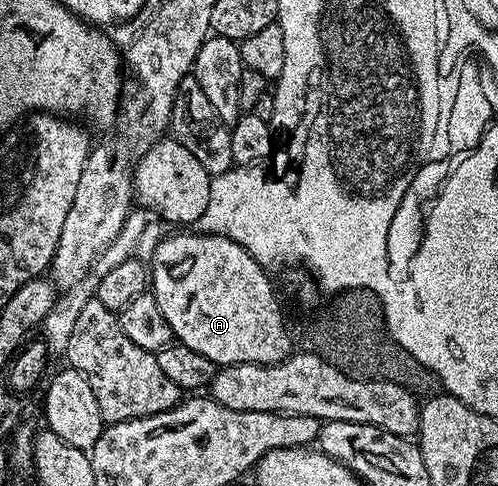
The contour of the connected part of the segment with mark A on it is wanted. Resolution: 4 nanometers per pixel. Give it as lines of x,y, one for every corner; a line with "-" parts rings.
168,233
149,259
149,290
157,307
168,321
174,337
193,352
209,356
216,367
237,366
240,362
280,362
292,353
293,343
283,327
279,295
275,293
268,272
241,244
225,234

